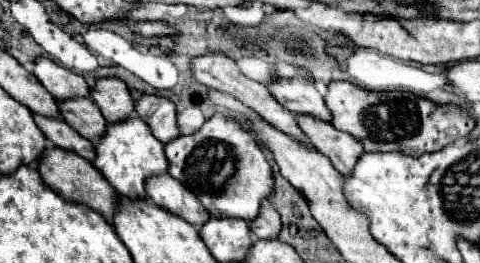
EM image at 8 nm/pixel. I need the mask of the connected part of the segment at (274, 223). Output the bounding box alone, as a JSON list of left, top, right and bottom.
[248,203,282,239]

